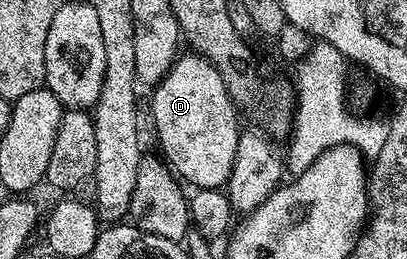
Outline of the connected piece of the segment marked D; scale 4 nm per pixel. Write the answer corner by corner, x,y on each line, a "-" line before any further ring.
179,54
172,69
153,88
154,131
162,146
161,156
175,176
191,188
225,188
230,181
240,134
239,108
226,92
215,67
202,55

